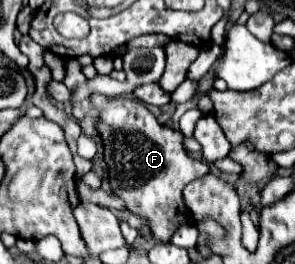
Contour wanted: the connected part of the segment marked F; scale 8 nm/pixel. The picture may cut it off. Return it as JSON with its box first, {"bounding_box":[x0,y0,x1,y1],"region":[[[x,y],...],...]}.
{"bounding_box":[90,94,210,242],"region":[[[92,94],[90,102],[100,110],[96,130],[102,138],[112,192],[124,200],[132,214],[148,220],[154,240],[168,242],[180,224],[192,222],[192,214],[188,214],[182,200],[182,190],[192,178],[204,176],[210,170],[208,164],[192,160],[184,150],[184,136],[158,124],[156,116],[140,100]]]}

